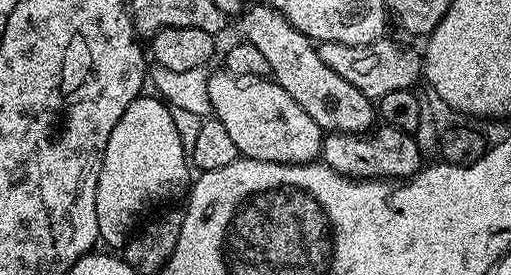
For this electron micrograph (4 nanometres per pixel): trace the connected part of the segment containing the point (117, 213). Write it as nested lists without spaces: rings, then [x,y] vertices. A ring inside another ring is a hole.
[[[148,93],[141,94],[128,106],[126,113],[122,113],[118,125],[114,125],[114,133],[110,133],[106,141],[96,190],[100,239],[123,244],[133,228],[145,218],[144,211],[175,195],[183,196],[189,190],[188,171],[190,159],[182,145],[182,137],[178,137],[172,107],[160,97],[151,99]]]

